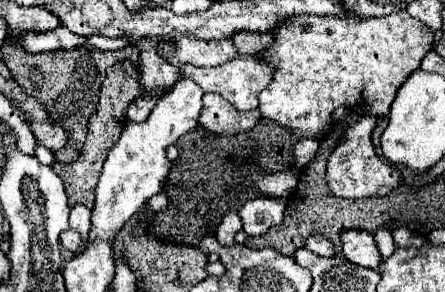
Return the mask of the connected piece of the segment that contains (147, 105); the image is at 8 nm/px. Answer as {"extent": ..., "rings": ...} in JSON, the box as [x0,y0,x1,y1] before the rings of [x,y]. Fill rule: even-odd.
{"extent":[127,97,161,122],"rings":[[[144,97],[136,99],[129,106],[127,111],[127,118],[131,122],[143,122],[149,116],[155,105],[161,100],[160,98],[153,98],[146,100]]]}

